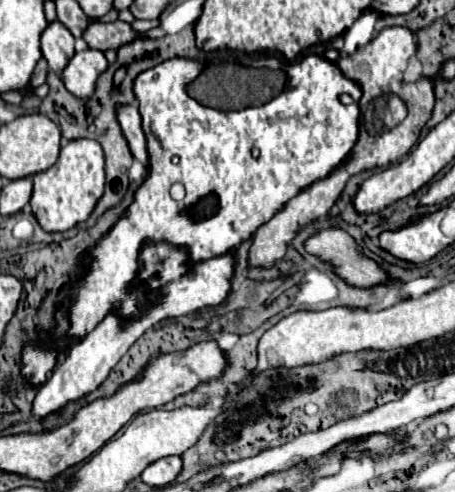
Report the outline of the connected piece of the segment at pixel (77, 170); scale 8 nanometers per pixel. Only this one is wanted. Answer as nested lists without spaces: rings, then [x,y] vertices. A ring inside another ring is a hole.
[[[75,139],[69,141],[57,159],[57,163],[33,175],[33,197],[31,209],[43,231],[47,233],[65,233],[77,223],[87,221],[95,203],[101,199],[105,189],[105,163],[103,149],[93,139]]]

